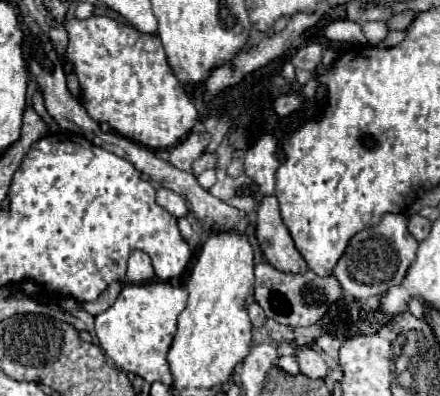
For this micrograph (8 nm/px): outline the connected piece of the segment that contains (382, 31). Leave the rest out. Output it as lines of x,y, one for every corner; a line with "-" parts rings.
366,22
366,24
362,24
362,32
364,32
368,44
376,46
388,38
390,28
386,22

